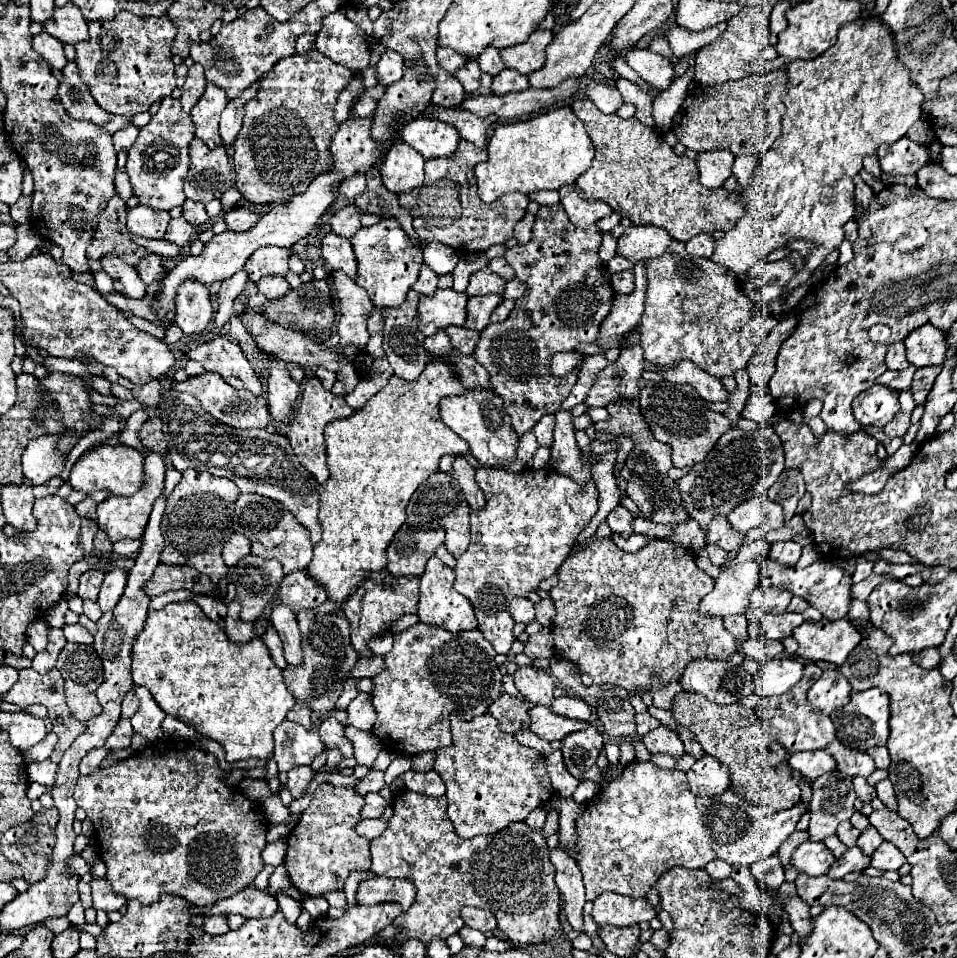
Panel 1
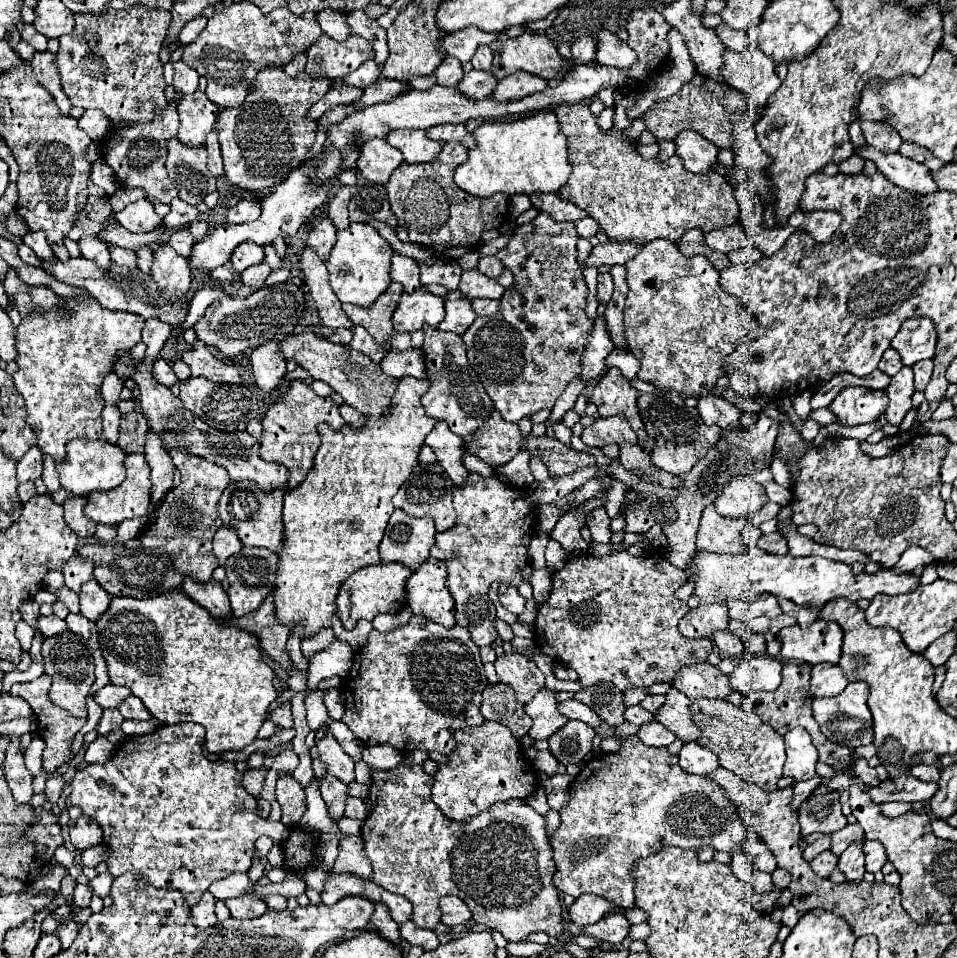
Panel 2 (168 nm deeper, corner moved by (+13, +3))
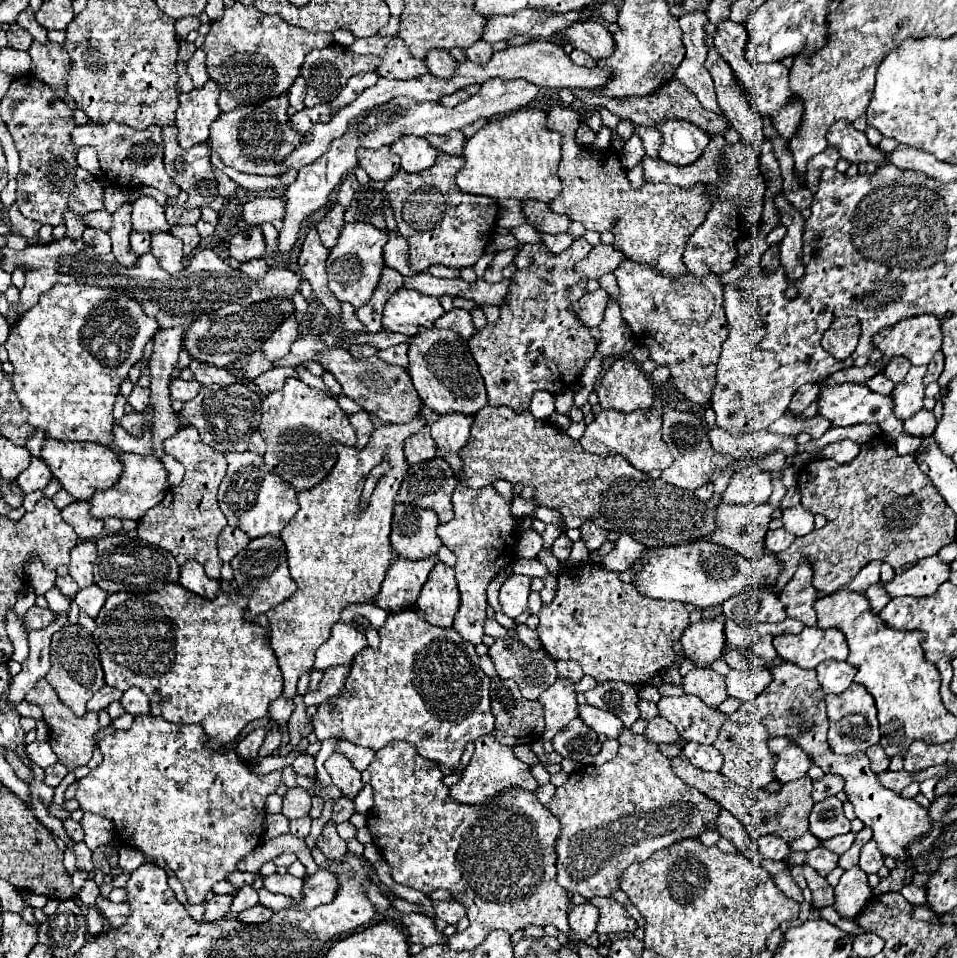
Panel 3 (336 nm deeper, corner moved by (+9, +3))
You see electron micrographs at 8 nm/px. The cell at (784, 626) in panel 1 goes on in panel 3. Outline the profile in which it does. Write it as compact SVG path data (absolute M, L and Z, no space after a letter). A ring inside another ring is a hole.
M787 617L787 619L781 621L781 623L759 623L759 625L757 625L757 633L759 633L759 635L769 633L769 635L773 635L773 637L777 637L777 635L797 635L797 633L803 631L803 627L805 627L805 625L803 625L801 621Z

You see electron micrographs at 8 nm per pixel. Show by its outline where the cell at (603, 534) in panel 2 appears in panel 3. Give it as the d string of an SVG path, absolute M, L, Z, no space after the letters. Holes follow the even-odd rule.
M585 521L581 525L581 541L587 545L589 551L595 551L599 549L607 539L607 531L605 529L599 529L593 521Z

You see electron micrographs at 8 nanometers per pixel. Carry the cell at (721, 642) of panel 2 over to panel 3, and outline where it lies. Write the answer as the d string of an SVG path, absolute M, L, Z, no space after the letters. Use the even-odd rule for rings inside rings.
M727 649L727 651L723 653L723 659L725 659L725 663L727 663L731 669L737 669L737 671L747 671L747 669L751 669L749 659L747 659L741 651Z

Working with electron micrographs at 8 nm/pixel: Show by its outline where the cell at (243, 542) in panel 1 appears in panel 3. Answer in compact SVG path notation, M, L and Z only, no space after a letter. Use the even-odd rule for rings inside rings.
M227 525L227 527L219 533L219 541L217 541L221 561L223 561L223 563L229 563L241 549L247 547L249 541L251 541L251 539L247 537L247 533L243 533L243 531L237 529L237 527L229 527L229 525Z

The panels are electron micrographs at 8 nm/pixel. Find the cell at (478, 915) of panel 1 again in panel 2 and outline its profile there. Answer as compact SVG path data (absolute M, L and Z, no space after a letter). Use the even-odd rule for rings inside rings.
M443 897L441 899L441 923L449 927L457 927L461 923L471 921L469 907L459 897Z

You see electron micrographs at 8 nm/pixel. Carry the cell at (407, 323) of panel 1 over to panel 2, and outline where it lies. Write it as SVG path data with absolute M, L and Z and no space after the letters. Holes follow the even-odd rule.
M391 283L389 289L371 307L362 308L350 303L345 303L342 307L354 325L363 325L369 331L369 335L385 351L391 351L387 341L395 333L395 329L393 329L393 311L395 311L401 295L403 295L403 287L399 283Z

